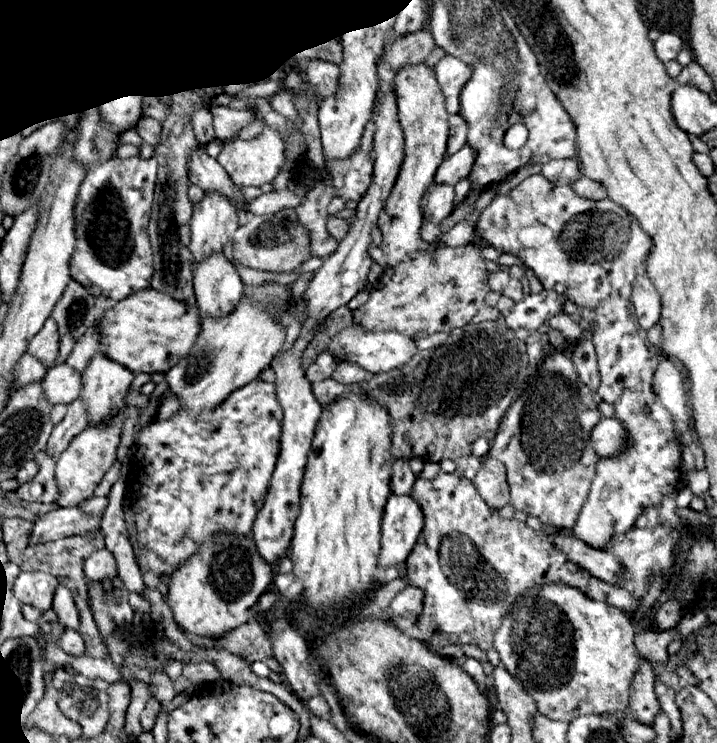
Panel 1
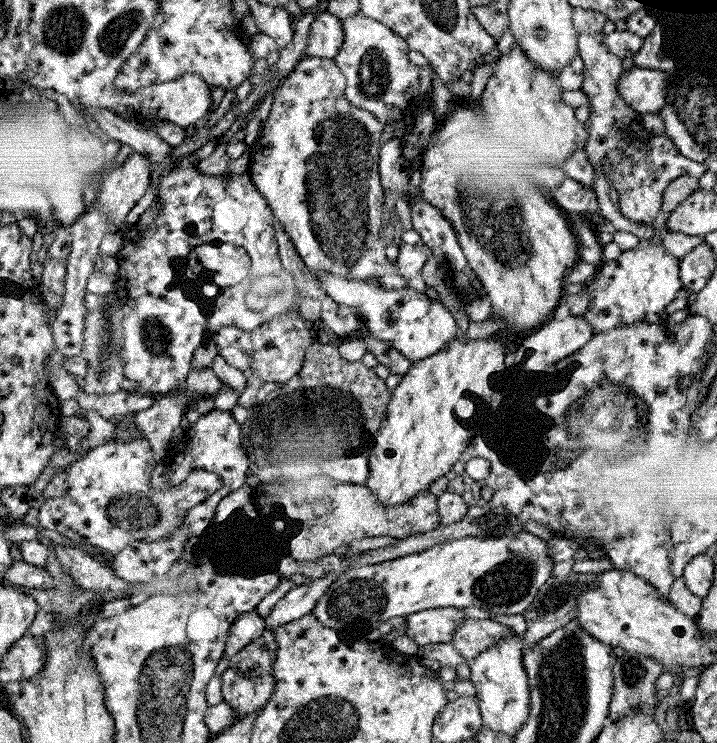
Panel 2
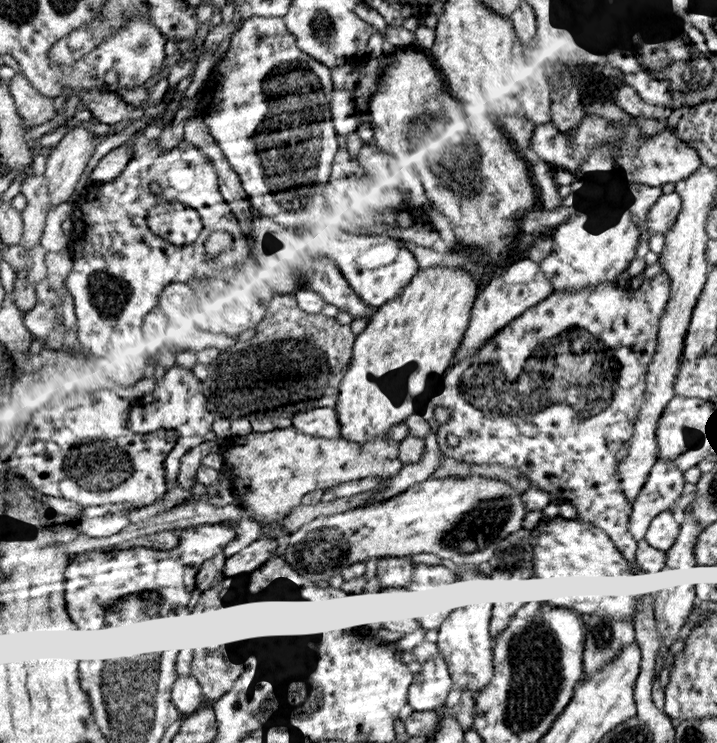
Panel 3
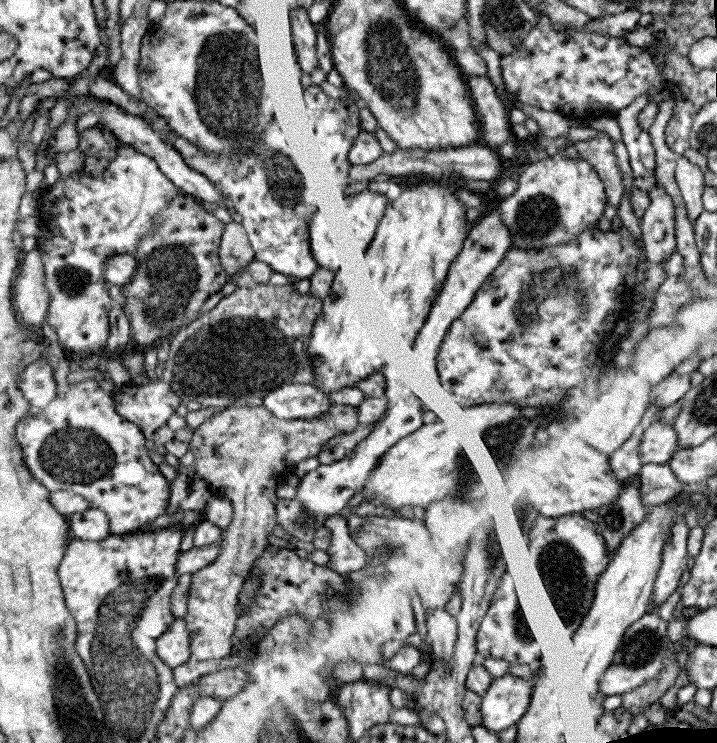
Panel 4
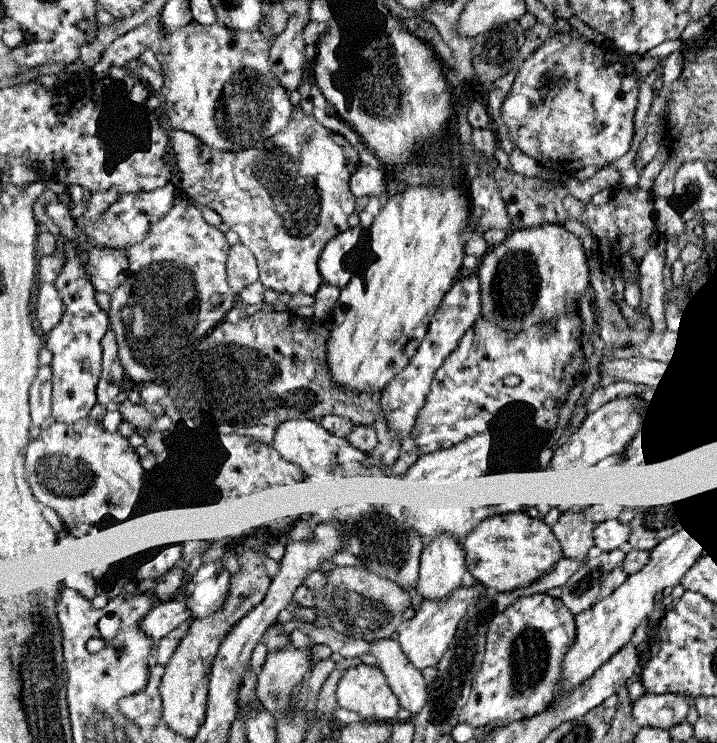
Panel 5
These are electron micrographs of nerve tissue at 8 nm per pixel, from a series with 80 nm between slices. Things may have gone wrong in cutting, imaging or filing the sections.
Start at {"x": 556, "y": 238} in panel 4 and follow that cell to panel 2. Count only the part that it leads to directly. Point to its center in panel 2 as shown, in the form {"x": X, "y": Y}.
{"x": 640, "y": 282}

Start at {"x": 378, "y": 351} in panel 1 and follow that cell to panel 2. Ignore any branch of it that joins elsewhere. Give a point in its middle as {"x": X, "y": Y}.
{"x": 354, "y": 470}

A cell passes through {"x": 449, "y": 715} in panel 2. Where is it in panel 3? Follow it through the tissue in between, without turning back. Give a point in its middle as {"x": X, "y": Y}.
{"x": 428, "y": 691}

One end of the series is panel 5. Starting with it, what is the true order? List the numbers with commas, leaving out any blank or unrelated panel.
5, 1, 4, 3, 2

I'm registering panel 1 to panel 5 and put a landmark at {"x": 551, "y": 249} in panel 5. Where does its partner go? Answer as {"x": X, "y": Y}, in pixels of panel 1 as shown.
{"x": 204, "y": 608}

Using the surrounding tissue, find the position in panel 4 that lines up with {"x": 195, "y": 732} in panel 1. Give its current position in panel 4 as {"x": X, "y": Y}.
{"x": 612, "y": 80}

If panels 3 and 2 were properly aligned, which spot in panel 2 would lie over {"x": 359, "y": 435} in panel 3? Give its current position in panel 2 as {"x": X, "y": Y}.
{"x": 398, "y": 487}

